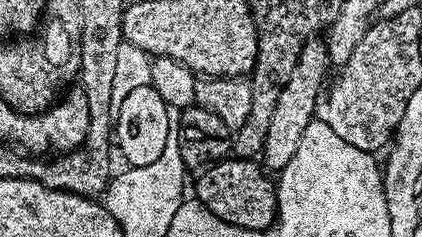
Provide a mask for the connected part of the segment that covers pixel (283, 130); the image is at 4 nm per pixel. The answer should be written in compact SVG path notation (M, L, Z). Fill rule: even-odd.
M319 36L311 37L302 47L302 55L298 55L298 63L294 63L294 72L290 74L290 79L286 79L286 87L282 95L278 95L278 103L274 106L274 116L270 119L270 132L266 134L262 154L265 170L279 171L286 167L286 163L290 163L290 159L294 159L294 151L298 151L302 135L306 135L306 127L310 127L310 123L317 116L316 104L319 101L321 104L322 90L329 80L328 69L330 70L330 62L327 40Z

